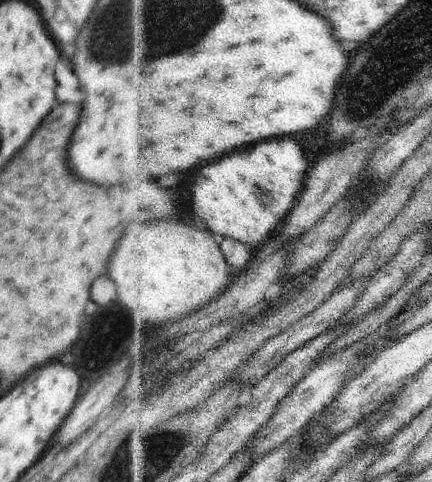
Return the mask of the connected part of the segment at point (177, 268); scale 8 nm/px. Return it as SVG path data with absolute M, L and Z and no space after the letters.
M160 221L160 227L158 227L158 223L152 223L152 227L148 227L148 225L128 227L126 233L120 237L120 243L116 245L116 251L112 253L112 259L110 259L110 263L108 263L108 275L110 275L110 279L114 281L116 289L118 289L118 299L120 299L120 303L128 309L128 318L131 321L136 321L136 323L142 323L142 321L144 321L145 325L150 325L152 329L164 328L175 322L187 319L190 315L200 311L200 309L204 309L206 305L210 305L212 301L220 299L228 289L231 289L232 285L234 285L235 278L230 272L231 266L227 261L226 255L223 253L222 247L220 243L216 241L215 237L216 235L212 231L196 229L196 227L188 225L188 223L176 223L176 221L172 221L172 223Z

